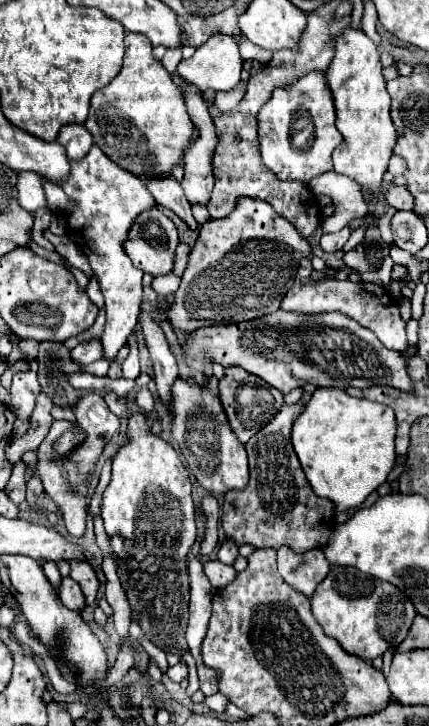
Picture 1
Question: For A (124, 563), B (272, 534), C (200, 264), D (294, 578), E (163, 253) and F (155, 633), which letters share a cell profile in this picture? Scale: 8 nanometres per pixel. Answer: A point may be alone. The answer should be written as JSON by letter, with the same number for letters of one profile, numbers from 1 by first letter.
{"A":1,"B":2,"C":3,"D":4,"E":5,"F":1}

